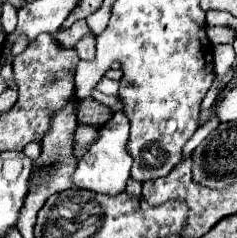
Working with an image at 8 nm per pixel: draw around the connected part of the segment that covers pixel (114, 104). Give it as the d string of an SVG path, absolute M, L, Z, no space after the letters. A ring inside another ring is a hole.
M96 89L92 91L91 96L96 101L107 106L113 113L117 111L122 111L122 108L124 106L118 96L108 96Z

